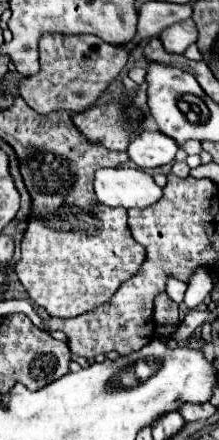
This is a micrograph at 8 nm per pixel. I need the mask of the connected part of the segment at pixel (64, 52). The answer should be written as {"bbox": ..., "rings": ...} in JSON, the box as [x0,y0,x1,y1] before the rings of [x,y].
{"bbox":[20,34,128,114],"rings":[[[46,34],[40,40],[40,72],[22,80],[20,96],[40,114],[60,108],[82,112],[94,104],[102,90],[120,74],[126,60],[128,52],[124,46],[110,46],[92,34]]]}

